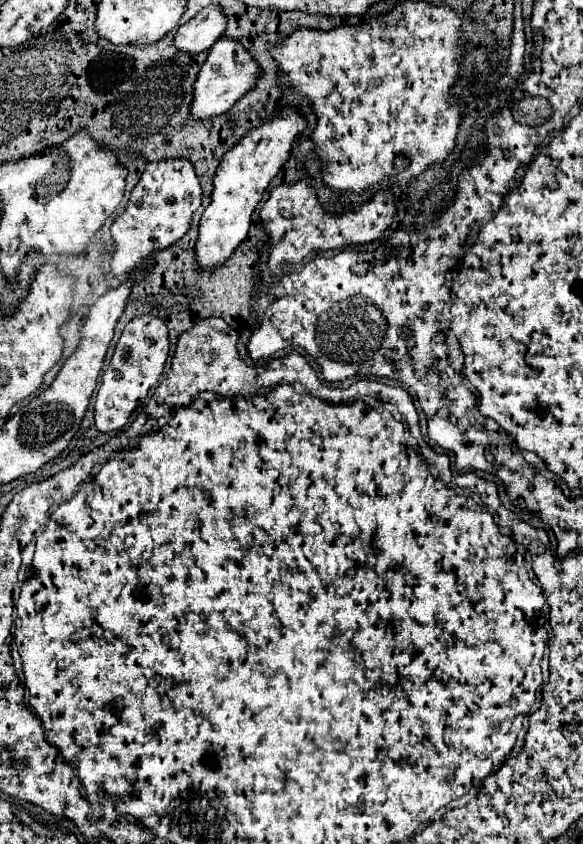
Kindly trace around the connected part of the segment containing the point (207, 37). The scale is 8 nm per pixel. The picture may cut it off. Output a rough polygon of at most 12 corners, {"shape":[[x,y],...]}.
{"shape":[[207,6],[179,28],[175,46],[209,50],[225,32],[221,6]]}

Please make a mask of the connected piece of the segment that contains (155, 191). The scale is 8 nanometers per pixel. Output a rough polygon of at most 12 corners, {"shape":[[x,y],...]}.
{"shape":[[187,158],[147,164],[111,226],[111,274],[133,274],[201,206]]}

